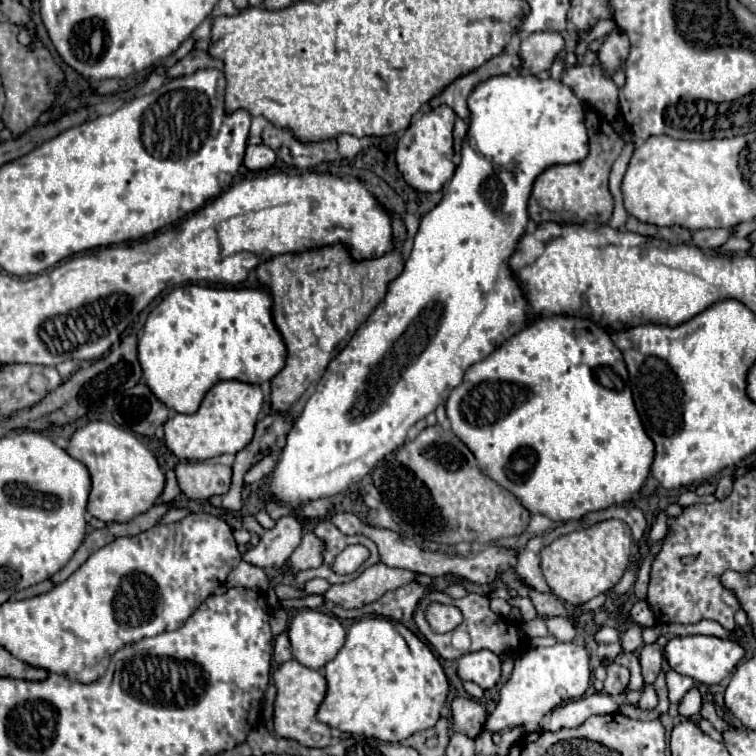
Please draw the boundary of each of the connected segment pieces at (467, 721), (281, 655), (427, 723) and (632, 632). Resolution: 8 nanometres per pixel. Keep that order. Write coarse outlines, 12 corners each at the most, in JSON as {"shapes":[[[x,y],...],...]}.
{"shapes":[[[454,698],[452,732],[476,738],[486,708],[472,698]],[[282,632],[274,642],[274,662],[292,660],[288,634]],[[382,616],[324,666],[316,718],[400,742],[438,722],[448,680]],[[632,626],[622,636],[622,652],[636,652],[642,648],[642,632]]]}

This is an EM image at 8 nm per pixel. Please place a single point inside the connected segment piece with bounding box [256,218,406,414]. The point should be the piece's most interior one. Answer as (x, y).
(319, 298)

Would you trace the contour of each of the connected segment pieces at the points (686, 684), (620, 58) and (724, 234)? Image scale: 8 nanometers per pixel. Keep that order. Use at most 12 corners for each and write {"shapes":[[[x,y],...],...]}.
{"shapes":[[[672,669],[666,673],[668,698],[678,704],[694,688],[692,678]],[[614,28],[600,46],[598,58],[608,74],[624,66],[628,36]],[[734,228],[698,230],[692,244],[702,250],[722,246]]]}

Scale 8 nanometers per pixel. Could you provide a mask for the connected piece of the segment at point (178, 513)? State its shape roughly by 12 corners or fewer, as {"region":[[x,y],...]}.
{"region":[[170,508],[160,518],[162,524],[170,524],[186,518],[190,510]]}

